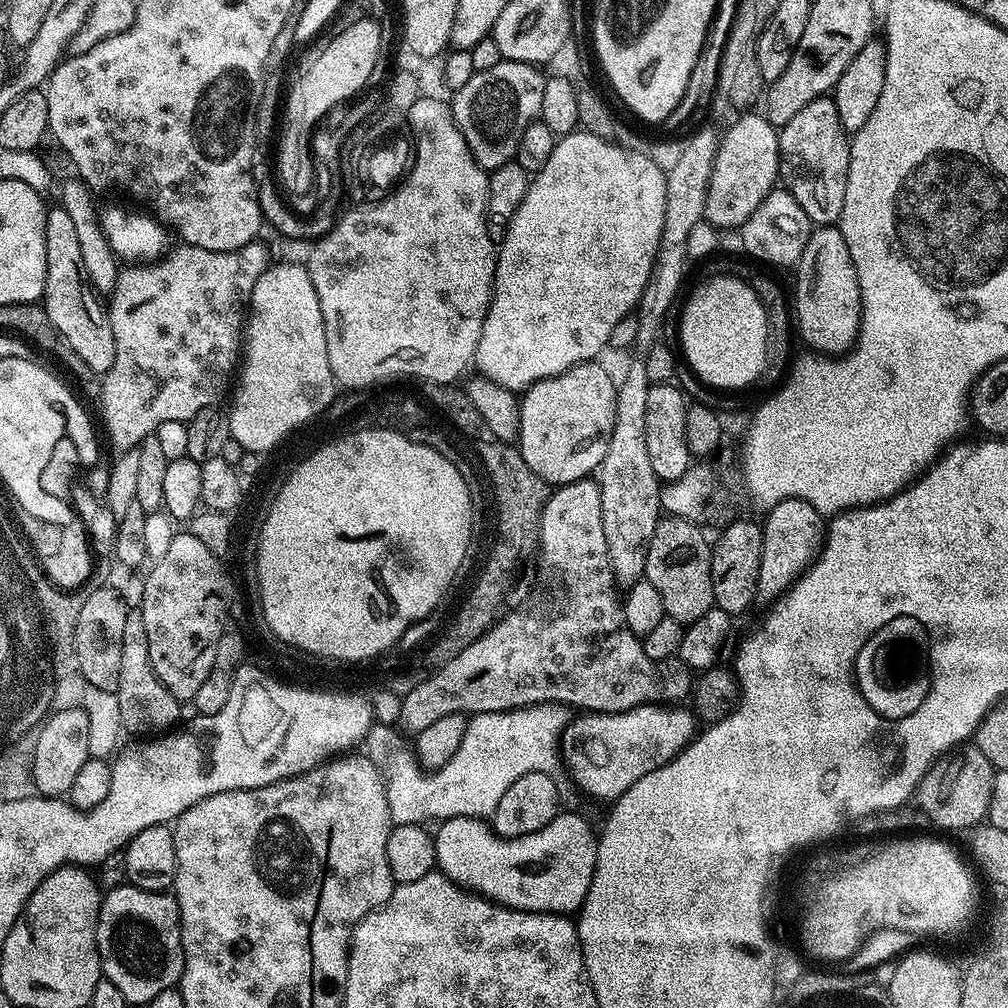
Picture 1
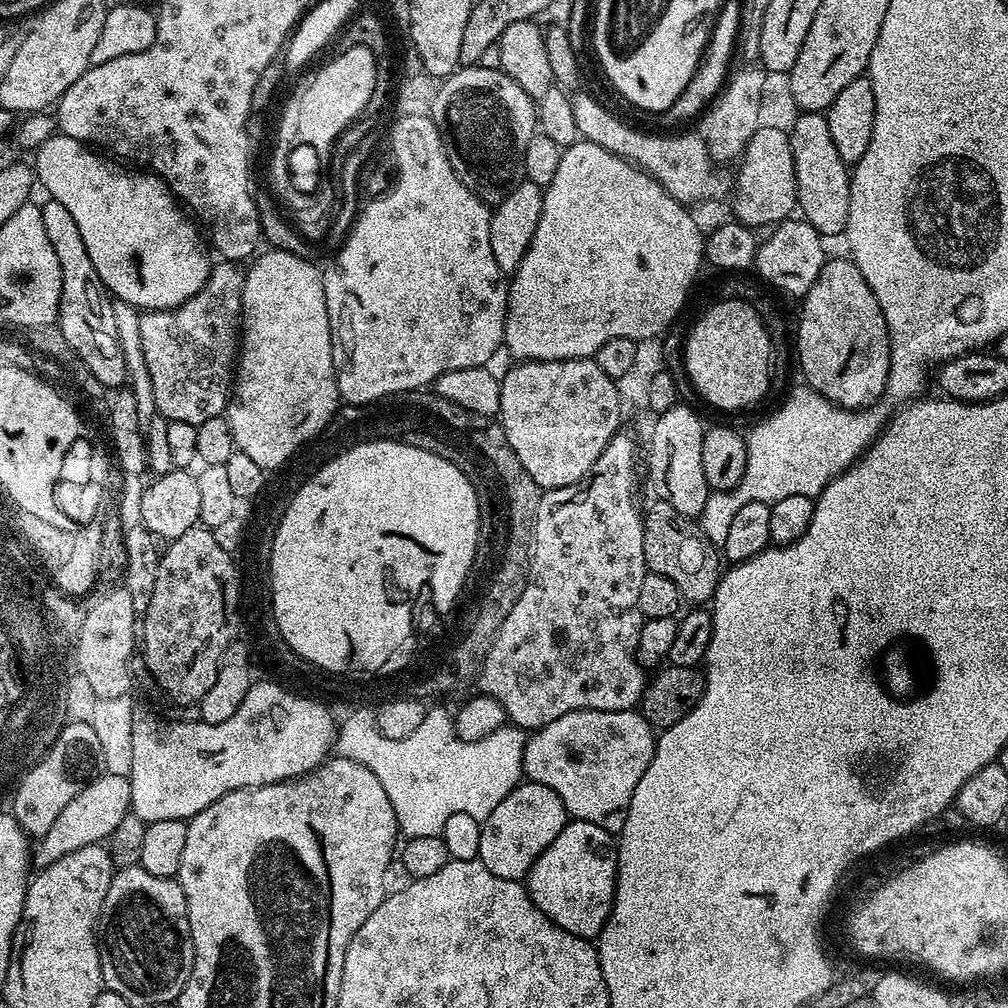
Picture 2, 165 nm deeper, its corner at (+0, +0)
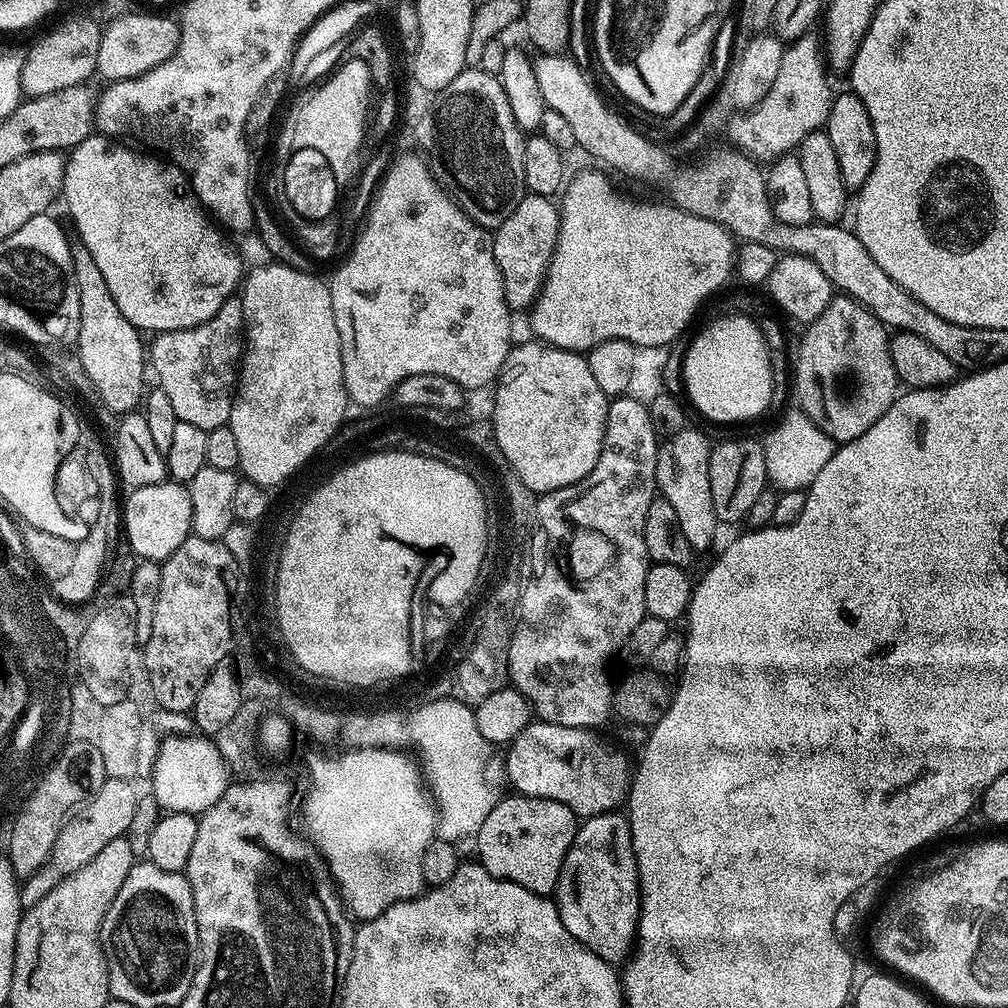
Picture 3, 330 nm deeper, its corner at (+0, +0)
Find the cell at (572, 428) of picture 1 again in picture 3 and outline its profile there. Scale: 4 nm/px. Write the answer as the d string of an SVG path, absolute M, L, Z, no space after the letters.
M543 342L535 343L517 343L509 350L500 375L494 381L496 397L492 400L490 423L506 462L532 493L543 494L577 484L594 470L604 441L610 397L598 387L587 355L553 348Z

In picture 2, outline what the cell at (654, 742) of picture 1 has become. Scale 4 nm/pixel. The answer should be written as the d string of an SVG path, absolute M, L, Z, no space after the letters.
M574 710L525 739L522 772L531 783L550 786L562 798L571 819L594 822L594 826L618 834L630 798L634 798L634 786L654 758L657 739L639 711Z

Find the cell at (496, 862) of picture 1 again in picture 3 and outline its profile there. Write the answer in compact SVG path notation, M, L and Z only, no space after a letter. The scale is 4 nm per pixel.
M616 810L603 812L601 816L587 817L577 827L574 842L562 862L554 899L562 918L562 926L566 926L566 930L570 930L570 934L574 934L578 942L598 954L598 958L602 958L607 964L616 966L619 965L619 960L624 962L629 959L640 926L640 879L627 815Z

